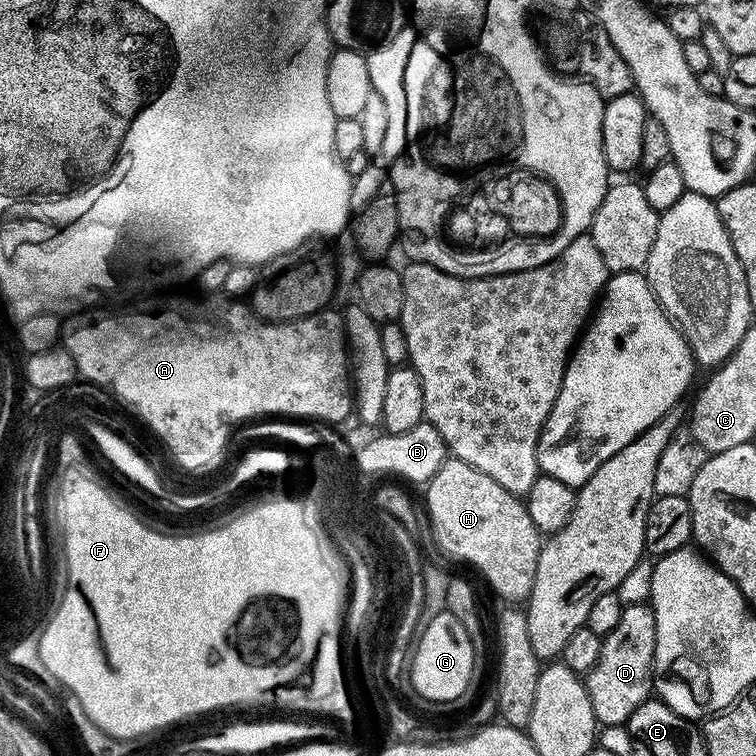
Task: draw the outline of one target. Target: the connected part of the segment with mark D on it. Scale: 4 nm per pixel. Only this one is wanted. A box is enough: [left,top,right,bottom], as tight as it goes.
[586,603,656,725]

